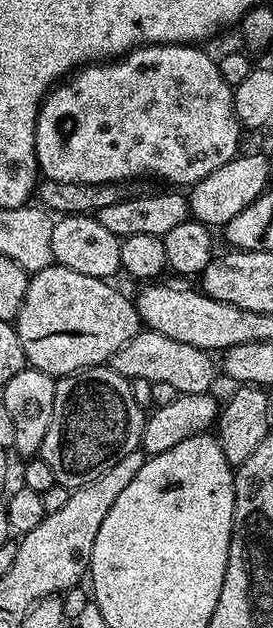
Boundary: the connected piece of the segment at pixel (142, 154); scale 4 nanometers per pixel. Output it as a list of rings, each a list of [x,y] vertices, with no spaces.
[[[150,44],[143,48],[134,48],[124,56],[99,64],[87,65],[83,70],[71,73],[59,86],[53,87],[44,98],[40,106],[40,113],[36,119],[36,167],[45,180],[58,182],[78,182],[79,184],[114,184],[119,185],[120,180],[132,180],[135,176],[161,176],[172,184],[197,184],[206,174],[214,174],[226,162],[233,160],[241,151],[240,135],[242,129],[240,121],[234,114],[232,105],[233,85],[222,78],[219,63],[204,53],[205,49],[190,44]]]

